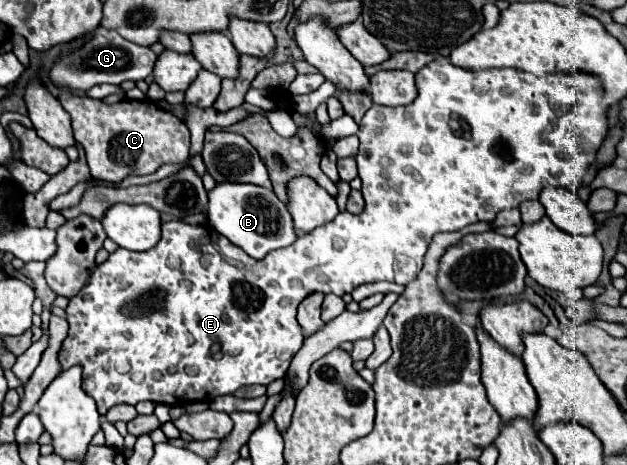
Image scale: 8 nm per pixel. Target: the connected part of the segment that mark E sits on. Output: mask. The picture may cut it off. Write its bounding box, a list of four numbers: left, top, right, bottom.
[59,61,607,415]

